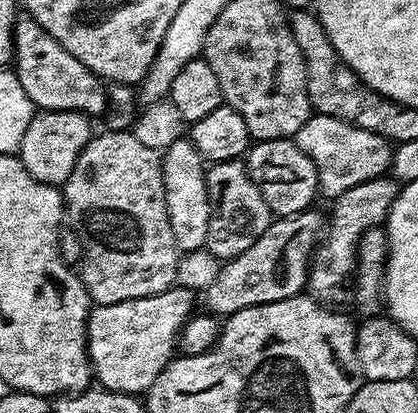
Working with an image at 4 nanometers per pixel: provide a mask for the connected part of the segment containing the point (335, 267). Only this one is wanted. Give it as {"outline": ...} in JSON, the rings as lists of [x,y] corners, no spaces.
{"outline":[[[392,176],[373,178],[364,184],[356,184],[356,188],[348,188],[348,192],[340,192],[340,196],[332,199],[334,206],[328,210],[328,221],[324,226],[324,233],[314,248],[314,256],[310,264],[308,279],[309,297],[317,302],[334,308],[338,302],[347,301],[348,282],[352,274],[352,251],[358,242],[374,226],[382,226],[386,221],[388,212],[396,200],[400,184]]]}

